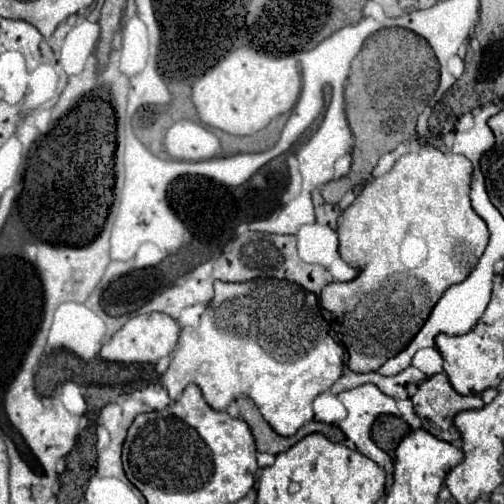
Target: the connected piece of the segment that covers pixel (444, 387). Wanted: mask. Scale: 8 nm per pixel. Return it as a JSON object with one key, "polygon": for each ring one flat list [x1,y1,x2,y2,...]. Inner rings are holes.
{"polygon":[[434,374,434,376,426,378,426,380,418,386,416,394,414,394,410,400,412,400,412,404,414,404,414,412,416,412,416,414,420,416,420,420,422,420,422,428,428,430,430,434,434,434,434,436,440,438,440,440,446,440,446,442,458,442,458,440,460,440,460,432,458,432,456,426,454,426,454,416,456,416,458,412,462,412,462,410,472,410,472,408,482,408,482,406,484,406,482,398,476,396,476,394,470,394,470,396,458,394,458,392,450,386,446,374]]}

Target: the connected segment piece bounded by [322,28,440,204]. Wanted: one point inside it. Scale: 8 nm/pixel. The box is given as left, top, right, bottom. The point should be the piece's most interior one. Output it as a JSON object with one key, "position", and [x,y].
{"position":[394,75]}

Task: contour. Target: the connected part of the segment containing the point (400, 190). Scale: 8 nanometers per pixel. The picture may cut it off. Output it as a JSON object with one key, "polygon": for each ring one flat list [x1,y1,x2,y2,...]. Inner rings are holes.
{"polygon":[[420,144,418,152,408,152,408,154,400,156,390,172,386,172,384,176,378,176,378,178,372,178,370,182,366,182,366,186,362,188,360,196,342,212,340,224,338,224,338,230,336,230,338,232,338,240,340,240,340,256,348,264,360,264,362,272,352,282,346,282,346,284,332,282,332,284,328,284,322,290,322,294,320,294,320,304,326,310,330,310,332,314,336,314,336,318,340,322,340,336,342,336,342,342,344,342,344,346,348,350,348,356,350,356,348,366,350,366,352,372,374,372,388,358,392,358,398,352,402,352,408,346,408,342,414,338,414,334,424,326,426,318,430,316,434,304,444,294,444,290,448,286,452,286,452,284,462,282,474,270,474,266,478,264,478,260,480,260,480,256,482,256,482,252,484,252,484,248,488,244,488,228,486,228,484,220,470,206,470,198,468,198,468,192,470,192,470,172,472,172,472,164,462,154,444,154,438,148,434,148,434,146]]}

